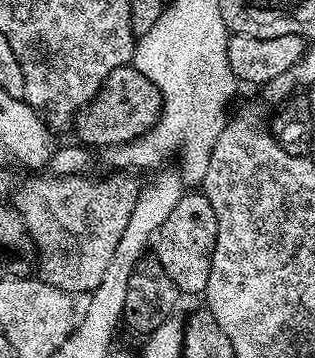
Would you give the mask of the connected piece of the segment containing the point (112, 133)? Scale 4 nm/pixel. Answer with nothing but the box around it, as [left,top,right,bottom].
[74,64,164,149]

